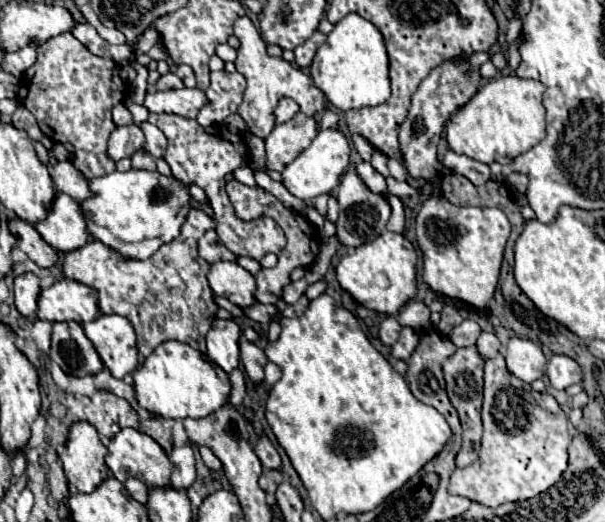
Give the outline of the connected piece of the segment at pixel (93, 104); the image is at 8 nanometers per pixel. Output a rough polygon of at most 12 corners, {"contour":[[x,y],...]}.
{"contour":[[72,33],[36,47],[18,101],[72,165],[114,171],[120,67]]}

